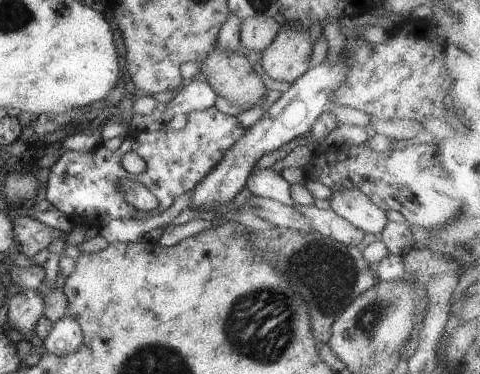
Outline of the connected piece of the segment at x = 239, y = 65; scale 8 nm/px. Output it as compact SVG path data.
M215 46L201 63L201 78L211 85L218 96L223 96L231 104L247 104L253 108L259 100L265 101L268 89L252 64L242 50L222 51Z

